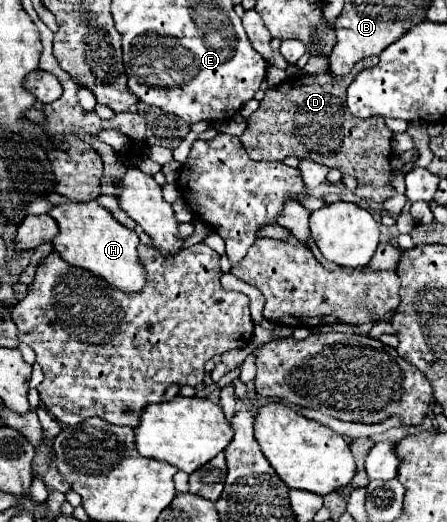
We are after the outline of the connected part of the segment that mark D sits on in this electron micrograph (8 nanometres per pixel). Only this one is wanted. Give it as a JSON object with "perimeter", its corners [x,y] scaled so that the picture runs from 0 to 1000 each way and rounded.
{"perimeter":[[[839,107],[817,111],[781,146],[745,146],[736,138],[709,146],[673,142],[602,169],[579,207],[553,226],[553,245],[535,264],[553,295],[566,307],[633,307],[638,299],[705,307],[799,341],[794,372],[812,383],[861,387],[884,375],[884,360],[875,356],[879,322],[870,314],[879,253],[852,222],[799,230],[772,199],[776,157],[790,157],[794,142],[843,119]]]}

